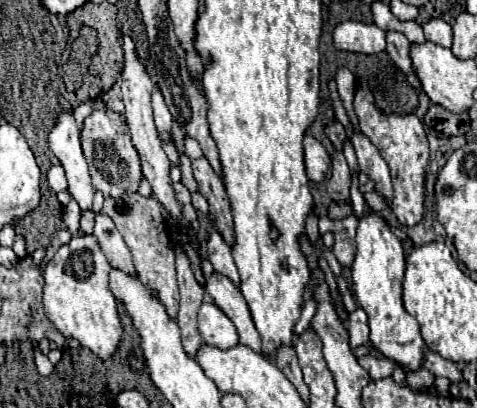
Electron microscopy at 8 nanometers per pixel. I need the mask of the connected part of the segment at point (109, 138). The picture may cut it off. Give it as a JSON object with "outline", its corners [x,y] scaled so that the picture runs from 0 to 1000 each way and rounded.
{"outline":[[[216,238],[199,243],[199,277],[178,292],[178,311],[170,321],[170,355],[178,390],[187,400],[187,424],[195,439],[195,458],[216,473],[216,483],[245,483],[283,473],[291,458],[291,444],[300,434],[291,380],[275,350],[275,331],[266,331],[262,292],[237,272],[224,272],[212,262]]]}

